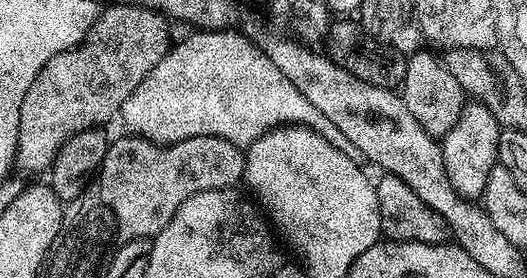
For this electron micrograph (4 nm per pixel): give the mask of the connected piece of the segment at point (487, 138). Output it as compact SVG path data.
M469 101L465 105L458 124L442 139L442 159L445 161L446 173L454 190L461 197L471 200L483 199L486 180L498 162L498 140L502 122L499 117L481 102Z

